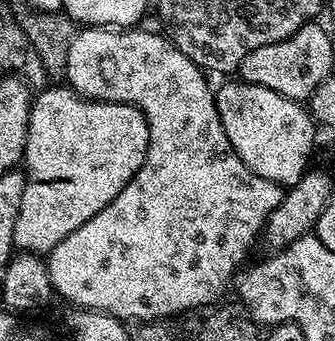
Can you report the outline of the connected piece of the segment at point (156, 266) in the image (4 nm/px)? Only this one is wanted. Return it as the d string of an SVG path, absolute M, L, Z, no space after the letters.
M83 26L73 36L68 47L64 79L70 90L78 92L85 99L103 99L105 103L127 103L140 109L140 113L144 113L150 126L148 153L144 157L144 165L140 165L136 177L132 177L132 181L128 181L128 185L124 185L124 189L120 189L120 193L114 200L108 205L104 205L104 209L100 209L100 213L96 213L96 217L91 217L89 221L84 221L84 225L77 227L73 233L68 233L68 237L64 237L64 241L60 241L60 245L56 245L56 249L50 251L45 265L50 274L50 284L54 286L55 292L59 296L62 294L68 302L75 303L73 305L75 308L102 311L106 315L123 321L139 319L137 321L139 324L150 325L158 321L154 319L166 319L169 315L182 315L185 311L194 311L197 307L204 306L205 303L218 300L233 285L234 274L238 271L238 262L249 253L254 239L256 243L256 240L261 236L262 229L266 226L267 217L272 213L272 209L276 209L276 205L280 205L284 191L277 183L252 173L248 169L248 165L244 165L244 161L240 161L236 149L232 149L232 145L224 133L220 113L216 109L215 92L212 87L210 91L210 83L206 80L209 78L204 74L202 68L195 65L187 55L180 53L180 49L176 49L176 45L171 43L165 34L158 32L157 35L154 31L138 30L142 29L118 30L113 27Z

